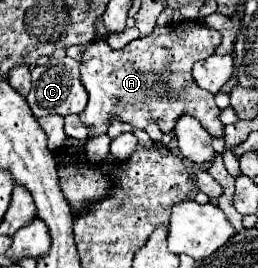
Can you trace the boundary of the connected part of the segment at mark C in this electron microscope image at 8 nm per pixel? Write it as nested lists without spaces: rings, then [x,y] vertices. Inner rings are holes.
[[[60,57],[60,59],[50,59],[44,65],[36,65],[32,69],[32,89],[26,97],[32,115],[44,117],[44,115],[72,115],[72,113],[82,113],[86,103],[88,103],[88,93],[84,91],[84,85],[80,83],[80,63],[72,57]]]

